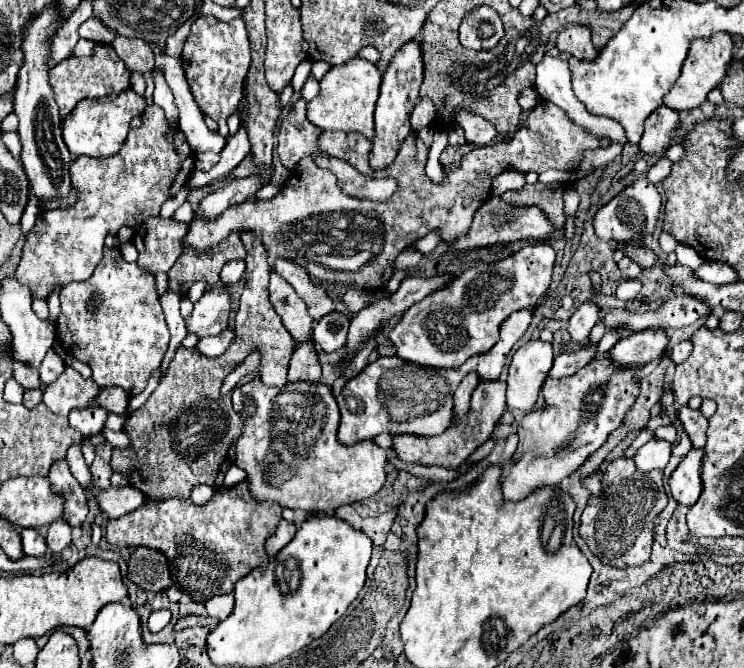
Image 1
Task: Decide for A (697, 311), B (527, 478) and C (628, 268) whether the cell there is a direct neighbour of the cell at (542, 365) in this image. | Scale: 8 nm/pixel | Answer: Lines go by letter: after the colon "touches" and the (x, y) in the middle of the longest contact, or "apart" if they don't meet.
A: apart
B: touches (542, 384)
C: apart

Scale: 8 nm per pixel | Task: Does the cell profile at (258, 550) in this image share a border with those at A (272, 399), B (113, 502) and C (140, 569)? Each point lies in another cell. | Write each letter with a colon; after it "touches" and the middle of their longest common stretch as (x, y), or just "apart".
A: touches (262, 500)
B: touches (127, 512)
C: touches (163, 555)

